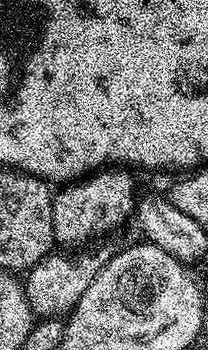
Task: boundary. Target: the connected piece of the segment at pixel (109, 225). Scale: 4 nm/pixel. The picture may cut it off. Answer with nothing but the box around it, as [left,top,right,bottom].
[53,165,134,245]

